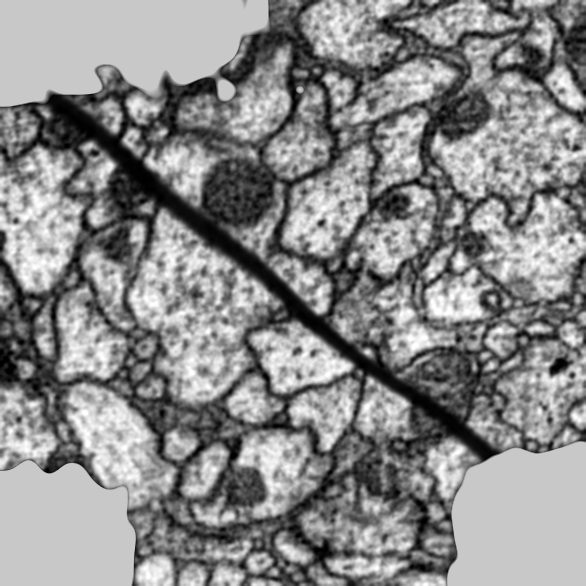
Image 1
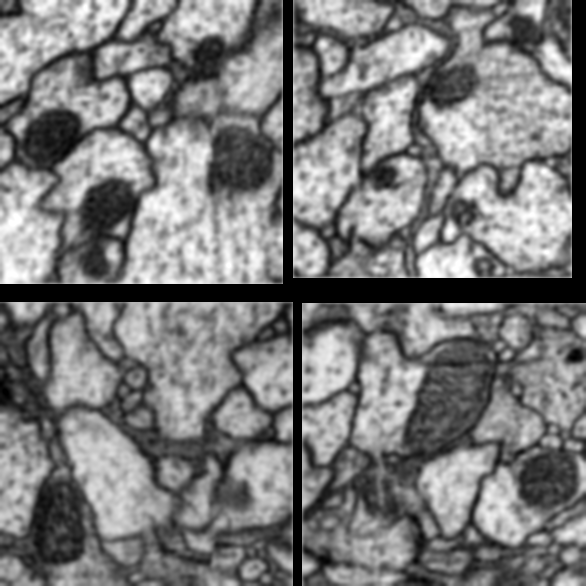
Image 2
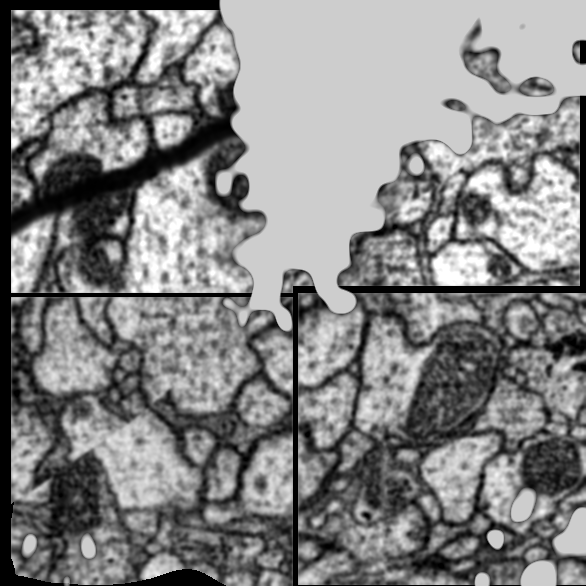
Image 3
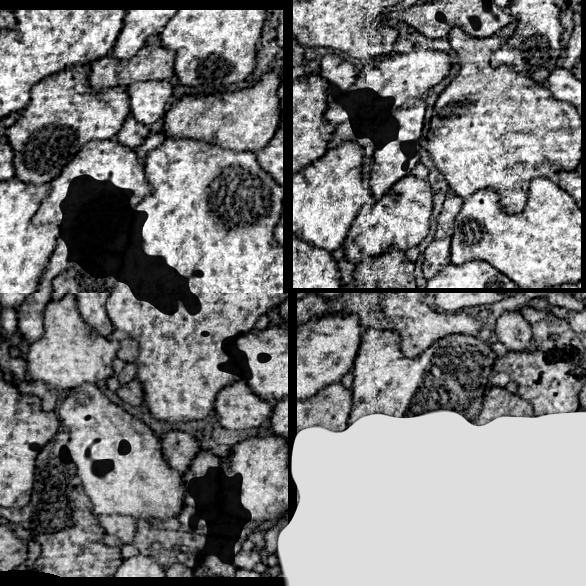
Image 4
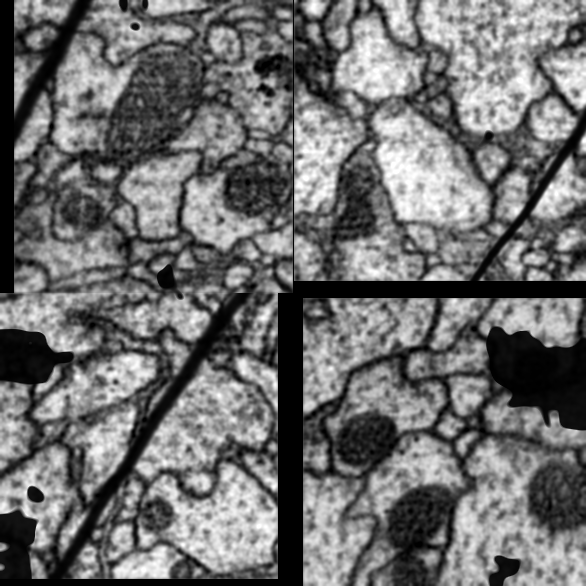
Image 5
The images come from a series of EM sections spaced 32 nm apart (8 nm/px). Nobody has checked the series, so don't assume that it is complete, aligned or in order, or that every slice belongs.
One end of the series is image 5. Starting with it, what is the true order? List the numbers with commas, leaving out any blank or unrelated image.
5, 4, 3, 2, 1

